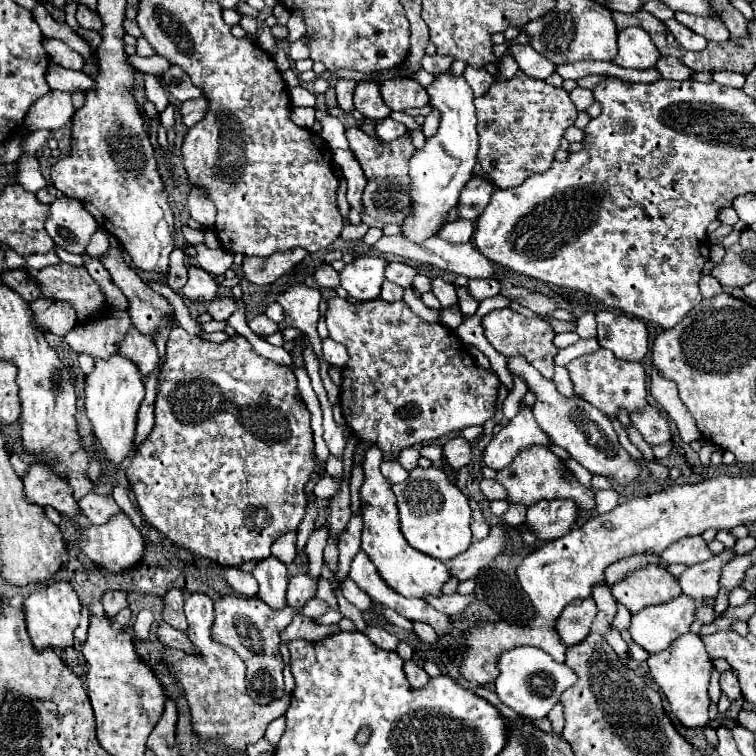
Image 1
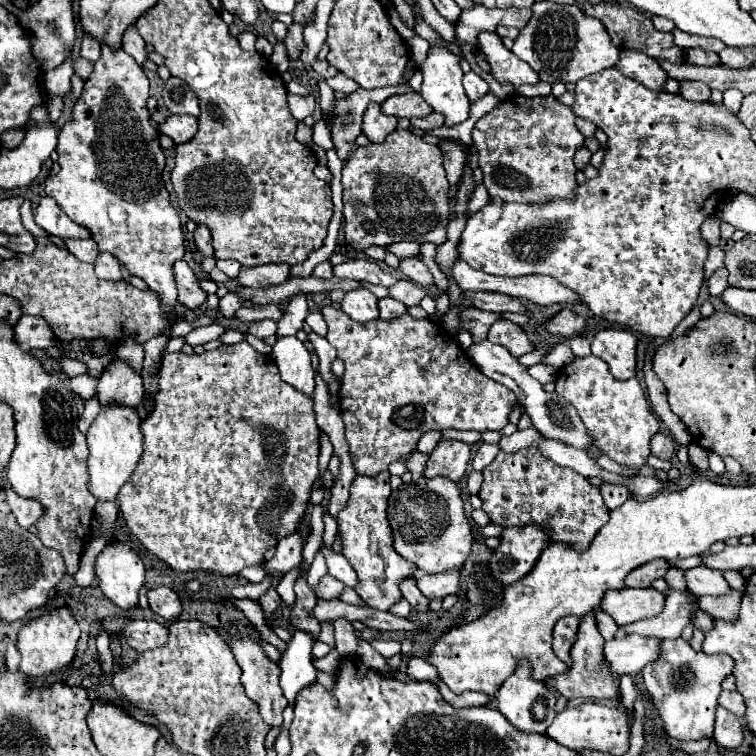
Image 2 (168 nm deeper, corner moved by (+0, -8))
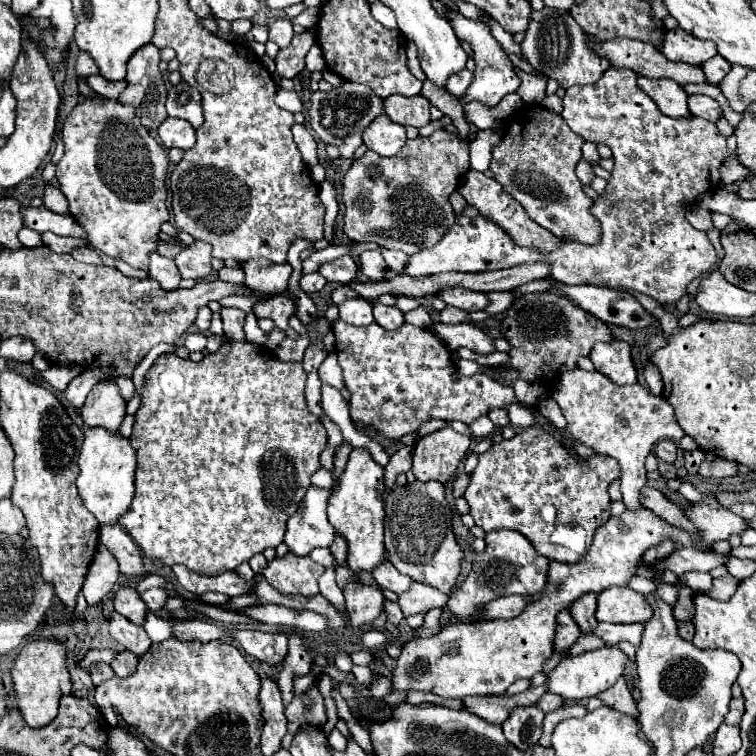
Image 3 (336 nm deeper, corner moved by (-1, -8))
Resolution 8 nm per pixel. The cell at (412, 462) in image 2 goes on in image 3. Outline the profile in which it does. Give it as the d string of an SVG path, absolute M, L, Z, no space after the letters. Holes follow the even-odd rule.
M402 446L398 452L394 452L390 456L390 462L388 466L384 468L386 470L386 490L392 488L394 484L394 476L398 476L400 472L408 472L412 468L412 448L410 446Z

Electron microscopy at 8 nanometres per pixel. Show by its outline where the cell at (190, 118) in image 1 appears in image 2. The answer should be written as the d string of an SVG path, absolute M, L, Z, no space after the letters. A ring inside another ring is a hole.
M171 114L163 124L159 124L159 134L169 136L175 144L189 142L197 134L197 118L185 114Z

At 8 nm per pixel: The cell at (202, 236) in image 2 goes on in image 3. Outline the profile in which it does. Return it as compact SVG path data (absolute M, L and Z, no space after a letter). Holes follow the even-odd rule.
M196 240L192 246L182 250L176 258L176 266L180 268L182 278L206 278L212 272L210 260L212 260L212 248L206 242Z

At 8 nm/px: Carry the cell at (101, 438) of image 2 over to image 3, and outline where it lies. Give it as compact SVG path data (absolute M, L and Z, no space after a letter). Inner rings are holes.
M84 428L84 444L78 458L80 476L76 480L78 494L84 506L96 516L100 524L114 524L128 510L134 496L136 452L130 440L106 428Z

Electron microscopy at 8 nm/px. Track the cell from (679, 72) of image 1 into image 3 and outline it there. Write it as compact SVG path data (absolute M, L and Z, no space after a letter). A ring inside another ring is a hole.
M692 94L692 96L688 96L688 108L690 108L690 112L694 116L706 118L710 122L716 122L722 116L720 104L716 100L712 100L710 96L704 96L704 94Z

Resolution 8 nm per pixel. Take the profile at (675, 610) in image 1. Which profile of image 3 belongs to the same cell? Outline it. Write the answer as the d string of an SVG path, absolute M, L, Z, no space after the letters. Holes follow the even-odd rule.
M604 646L600 650L592 650L592 652L584 652L578 656L568 656L564 660L560 660L560 664L548 674L548 690L554 694L564 696L566 700L580 700L580 698L588 698L588 696L596 696L604 690L608 690L626 670L628 664L628 656L616 648L616 646Z

